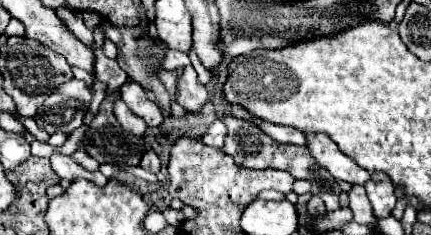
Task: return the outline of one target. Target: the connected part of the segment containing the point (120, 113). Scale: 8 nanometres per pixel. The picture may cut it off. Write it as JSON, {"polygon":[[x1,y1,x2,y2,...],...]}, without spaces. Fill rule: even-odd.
{"polygon":[[121,99,115,101,115,105,113,105,113,115,115,115,117,121,123,125,125,131,129,131,129,133,133,133,133,135,137,135,137,137,143,137,143,135,145,135,145,129,147,129,145,121,141,121,141,117,137,117]]}

